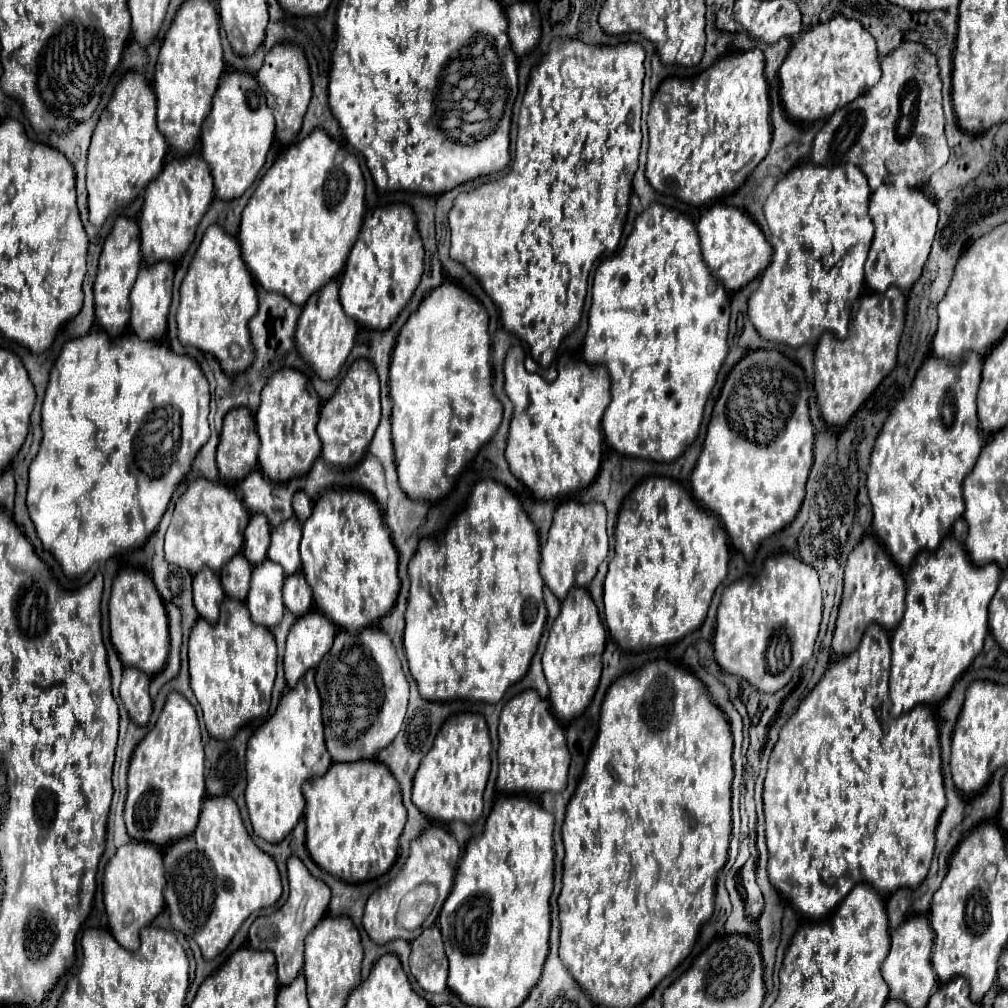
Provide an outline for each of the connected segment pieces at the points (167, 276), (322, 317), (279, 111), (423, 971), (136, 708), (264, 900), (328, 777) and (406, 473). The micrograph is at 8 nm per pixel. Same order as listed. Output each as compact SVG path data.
M161 260L161 264L141 268L137 282L133 284L130 292L131 312L130 329L143 340L159 340L167 330L167 314L171 306L173 290L173 264Z
M331 280L321 290L317 290L303 306L295 328L295 346L299 356L315 370L315 374L325 382L331 382L345 364L355 344L355 334L357 334L357 322L345 316L339 302L339 284L337 280Z
M277 44L275 48L271 48L269 56L265 56L265 64L257 72L257 82L261 84L261 90L265 92L267 102L275 112L277 140L283 144L291 144L301 130L303 116L311 100L311 76L301 48L297 48L295 44Z
M437 926L425 928L419 938L411 942L411 974L427 992L447 990L447 958L443 950L441 932Z
M135 668L123 670L123 682L121 682L121 702L129 714L129 718L137 726L145 726L149 722L153 702L149 702L149 682L151 678L143 672L137 672Z
M207 798L203 802L199 826L193 838L179 840L169 846L165 854L165 868L167 868L167 888L165 888L165 902L171 912L171 924L175 930L193 932L193 940L199 944L203 958L211 960L219 952L223 952L239 926L255 912L267 906L273 906L281 896L281 878L273 858L263 852L247 834L245 824L241 820L239 808L231 798Z
M379 760L333 764L325 776L305 782L307 850L329 874L343 882L383 876L397 858L407 812L395 776Z
M445 282L425 296L421 306L409 316L397 336L389 372L389 396L393 402L391 436L399 484L413 500L439 502L449 496L463 468L483 446L491 442L501 424L503 404L493 394L491 340L487 322L487 310L479 300L463 288Z

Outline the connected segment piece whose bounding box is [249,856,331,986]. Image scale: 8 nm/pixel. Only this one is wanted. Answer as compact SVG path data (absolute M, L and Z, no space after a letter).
M289 856L287 860L289 870L289 898L287 902L269 916L259 916L253 920L249 928L249 944L255 950L271 950L277 956L277 974L283 986L291 984L297 974L303 970L303 950L305 950L305 936L317 922L327 914L327 906L331 900L331 890L325 882L313 878L309 870L297 856Z

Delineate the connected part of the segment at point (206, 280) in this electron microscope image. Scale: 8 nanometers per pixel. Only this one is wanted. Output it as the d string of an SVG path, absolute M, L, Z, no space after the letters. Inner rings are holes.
M219 224L209 226L181 284L181 304L177 310L177 334L181 344L213 354L227 376L233 378L245 372L255 360L255 348L249 334L249 320L255 312L257 290L241 260L239 242ZM231 344L239 344L241 350L231 350Z

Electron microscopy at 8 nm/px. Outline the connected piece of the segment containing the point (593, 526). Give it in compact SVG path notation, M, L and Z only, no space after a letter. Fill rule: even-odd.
M563 502L555 516L549 530L549 538L541 550L543 562L541 562L541 576L545 584L551 588L551 592L563 600L569 592L569 588L579 586L587 588L593 576L597 574L599 564L607 556L607 530L605 530L607 512L601 508L601 504L579 504L579 502ZM561 560L561 562L553 562ZM559 566L559 568L555 568Z

